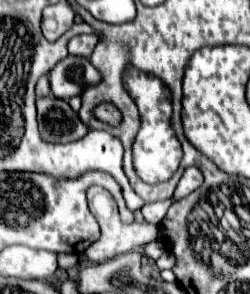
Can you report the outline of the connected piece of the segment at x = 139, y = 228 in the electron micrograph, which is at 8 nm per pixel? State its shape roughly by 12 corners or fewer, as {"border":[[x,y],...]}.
{"border":[[88,188],[102,236],[84,254],[104,262],[158,238],[148,222],[122,224],[108,190]]}

